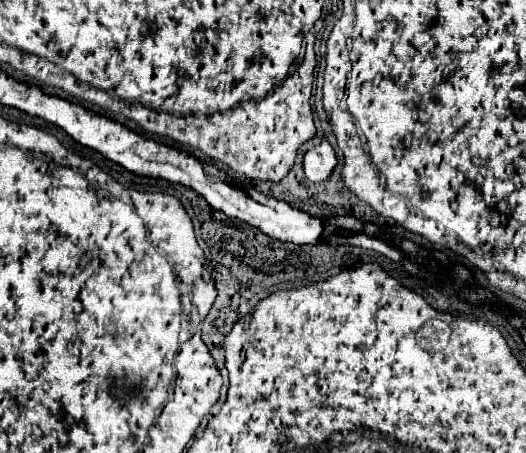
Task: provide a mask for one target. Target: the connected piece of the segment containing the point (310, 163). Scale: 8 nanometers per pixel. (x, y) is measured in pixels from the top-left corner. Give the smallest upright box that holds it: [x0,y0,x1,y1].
[304,141,336,181]

